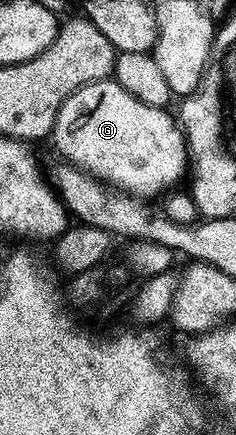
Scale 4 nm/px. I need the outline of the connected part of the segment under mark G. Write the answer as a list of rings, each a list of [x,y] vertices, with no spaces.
[[[105,77],[101,81],[93,81],[89,85],[85,85],[81,89],[77,89],[69,98],[61,105],[61,109],[57,113],[57,121],[55,122],[55,130],[53,132],[53,140],[63,151],[71,151],[75,147],[75,151],[71,151],[65,155],[66,162],[72,167],[79,167],[82,171],[92,175],[94,179],[100,179],[102,183],[108,184],[118,190],[125,192],[127,195],[134,195],[136,199],[151,201],[154,195],[159,195],[162,191],[170,189],[174,183],[179,183],[189,171],[189,152],[187,150],[187,141],[183,137],[183,128],[179,126],[176,116],[170,115],[170,110],[162,107],[154,107],[153,105],[145,105],[145,101],[137,101],[137,97],[133,97],[127,89],[120,85],[114,77]]]

